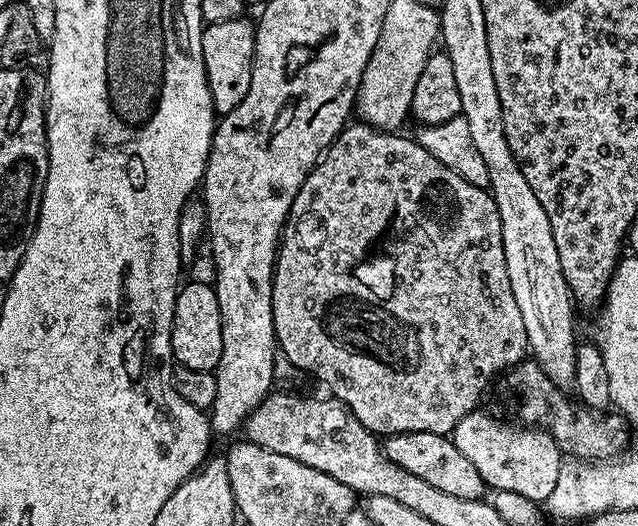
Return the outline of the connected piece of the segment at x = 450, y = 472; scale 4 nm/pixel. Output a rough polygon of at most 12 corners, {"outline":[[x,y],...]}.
{"outline":[[397,433],[384,454],[430,487],[481,500],[478,467],[451,436]]}

